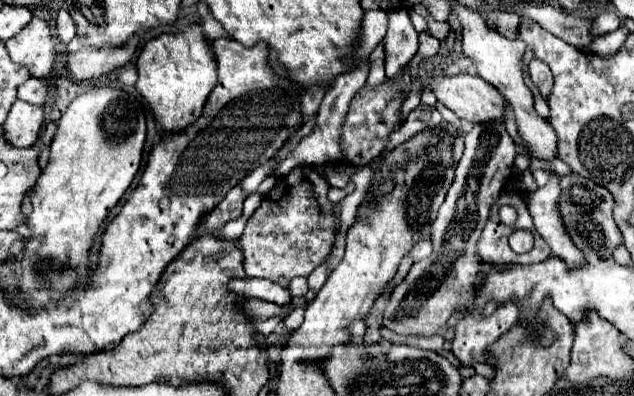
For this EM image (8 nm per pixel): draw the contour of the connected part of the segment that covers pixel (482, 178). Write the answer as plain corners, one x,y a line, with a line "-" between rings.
499,121
475,125
465,135
465,153
455,167
453,185
449,187
445,203
441,205
439,215
437,215
437,219
431,227
433,253
427,259
421,259
421,261
413,263
413,267
407,273
407,277
403,279
403,283
395,287
395,291
391,295
391,301
385,309
385,317
383,317
383,325
387,329
391,329
399,335
429,337
429,335
437,333
443,325
447,325
447,319
455,311
453,307
465,307
473,301
473,283
479,277
479,265
481,265
481,259
477,259
477,241
479,241
479,235
481,235
481,231
483,231
483,227
489,219
489,211
491,211
493,203
497,203
497,199
503,191
503,185
511,175
511,167
513,167
513,161
515,161
517,153
519,153
519,149
515,147
513,139
505,131
505,125
499,123

